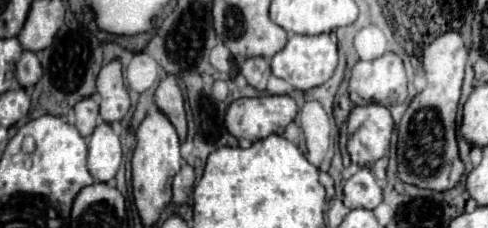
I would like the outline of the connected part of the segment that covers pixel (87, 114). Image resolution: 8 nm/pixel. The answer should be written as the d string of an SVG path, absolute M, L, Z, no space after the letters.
M84 98L80 100L76 106L74 106L74 112L76 112L76 128L78 132L88 138L94 128L98 126L98 102L96 98Z

